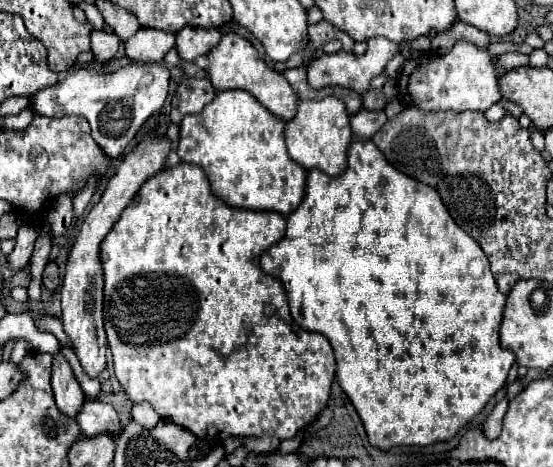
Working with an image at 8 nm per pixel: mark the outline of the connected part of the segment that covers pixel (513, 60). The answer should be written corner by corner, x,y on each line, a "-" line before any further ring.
518,52
505,53
499,57
499,61
506,69
512,69
520,66
529,66
528,55

